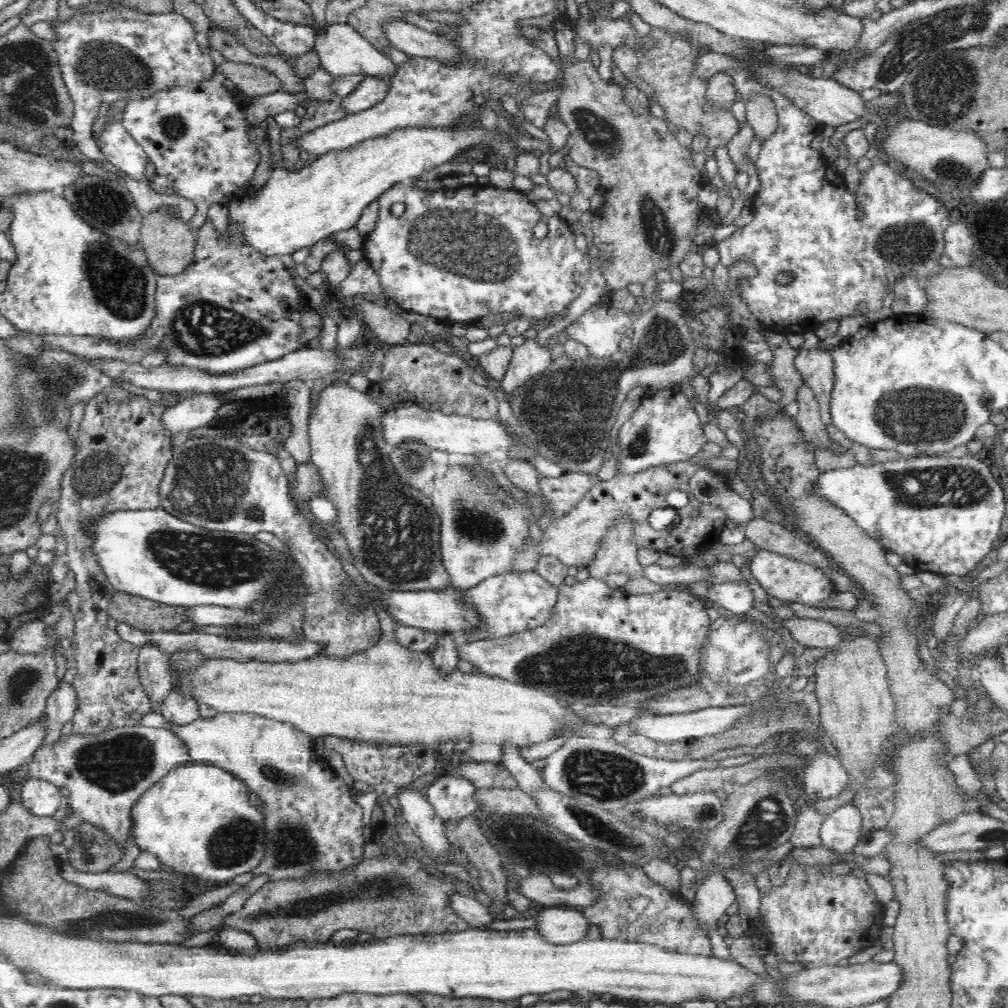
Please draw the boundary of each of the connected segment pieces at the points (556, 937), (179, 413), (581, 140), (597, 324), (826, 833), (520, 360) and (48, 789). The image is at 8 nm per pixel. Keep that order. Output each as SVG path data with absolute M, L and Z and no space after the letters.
M547 907L534 918L533 934L552 944L572 944L586 937L589 920L576 908Z
M200 394L166 407L160 421L162 427L170 431L170 435L188 432L200 426L210 425L220 408L220 400L215 400L207 394Z
M572 58L572 62L568 62L564 66L564 76L566 85L566 93L559 96L557 102L559 106L560 118L565 122L565 125L570 130L570 139L567 142L568 156L580 166L587 169L594 170L598 175L600 175L599 192L604 198L603 205L598 209L592 210L593 220L591 223L592 229L592 244L596 246L599 250L599 254L603 258L607 259L607 267L603 271L603 276L605 277L605 284L608 288L608 295L612 296L617 290L622 290L623 288L628 288L630 284L648 284L650 282L657 282L656 274L661 270L668 270L673 272L678 270L678 266L682 261L685 261L690 253L700 253L704 255L710 250L716 250L718 240L712 238L715 230L718 228L718 223L715 219L712 219L711 210L706 207L706 204L702 203L702 200L698 199L698 192L704 187L705 181L703 180L703 175L699 171L699 168L694 164L694 160L690 155L690 150L684 145L680 144L676 139L676 134L666 124L665 120L658 117L654 117L646 110L645 113L638 113L634 109L631 109L624 100L624 94L622 93L623 88L612 81L603 81L598 75L596 68L592 66L592 61L590 62L578 62Z
M602 304L588 310L578 322L573 322L566 331L568 338L586 346L589 355L604 360L619 352L626 331L632 327L632 315Z
M842 805L828 815L820 830L820 845L838 853L850 853L861 839L861 813L854 805Z
M527 340L513 350L513 358L501 382L500 390L506 399L510 398L527 381L532 381L534 376L546 372L552 364L551 346L540 346L536 344L536 340Z
M32 777L23 783L21 799L30 813L40 817L56 814L65 800L55 784Z

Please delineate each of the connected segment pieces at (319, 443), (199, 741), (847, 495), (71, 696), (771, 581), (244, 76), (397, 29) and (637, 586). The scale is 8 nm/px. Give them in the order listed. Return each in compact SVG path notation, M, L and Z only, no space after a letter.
M346 378L333 381L319 391L316 404L315 406L310 406L308 413L311 462L318 468L319 477L323 480L324 491L327 498L330 499L337 508L338 530L341 531L344 538L347 540L347 546L352 553L352 556L354 556L353 564L370 584L374 584L380 588L387 588L394 592L450 589L450 577L448 576L448 571L446 571L446 568L442 565L440 549L440 518L438 518L438 512L434 510L432 500L426 498L424 494L420 494L420 492L416 492L416 490L414 490L414 494L404 494L404 486L398 482L396 472L388 460L390 444L383 438L383 418L391 410L386 409L386 407L380 407L380 404L376 403L376 399L374 399L372 395L362 393L359 390L350 387Z
M217 712L212 718L202 718L199 716L188 724L176 724L167 721L168 728L178 736L180 740L185 741L186 747L189 748L190 762L206 762L208 765L218 765L218 768L230 771L232 775L242 779L246 786L252 788L264 802L264 828L266 828L266 852L263 854L263 860L259 863L258 868L253 871L256 875L266 875L268 880L278 881L283 879L292 879L295 877L304 877L310 872L316 870L342 870L342 868L350 868L359 864L362 857L362 844L364 844L363 827L363 810L362 806L354 801L353 790L346 786L346 782L342 778L338 778L334 774L332 767L328 765L326 758L315 753L315 741L313 736L307 735L305 732L299 731L293 724L285 723L280 720L270 720L265 716L252 715L251 713L239 712Z
M966 454L962 458L957 457L914 457L913 459L900 459L897 461L885 461L882 463L875 463L873 466L860 466L858 464L853 465L851 468L835 469L834 472L824 472L821 476L818 476L816 482L816 495L820 498L825 498L833 505L837 505L847 515L850 515L856 524L868 533L871 537L874 537L888 552L894 552L898 556L902 557L904 563L912 567L916 571L921 572L935 572L943 575L965 576L971 573L979 562L984 560L984 557L990 550L992 550L992 544L996 542L998 538L998 532L1000 532L1000 524L1002 524L1002 518L1004 518L1004 510L1006 510L1006 498L1004 498L1004 492L1002 486L994 480L988 466L984 462L980 462L980 459L972 456L972 454Z
M59 680L49 696L44 712L47 719L47 735L43 739L43 746L45 743L57 742L62 726L73 718L77 710L78 699L75 686L67 681Z
M761 550L748 562L748 566L749 576L758 580L767 594L781 601L792 600L806 606L830 608L828 603L833 600L834 593L838 593L822 569L780 554Z
M225 60L225 62L215 65L214 70L215 77L220 76L221 80L230 80L236 89L243 92L245 98L270 94L282 89L280 79L262 66L254 66L243 62Z
M403 19L401 22L385 23L384 31L390 44L406 55L439 58L444 62L451 60L456 64L462 60L462 55L458 55L456 47L446 37L440 37Z
M621 514L616 518L616 524L611 526L604 540L601 542L601 547L595 554L595 559L586 566L589 576L606 582L608 575L612 573L625 572L629 576L626 590L630 593L638 593L639 595L652 594L665 588L661 584L653 583L644 577L642 566L638 563L638 547L632 543L634 536L633 523L628 518L628 514Z

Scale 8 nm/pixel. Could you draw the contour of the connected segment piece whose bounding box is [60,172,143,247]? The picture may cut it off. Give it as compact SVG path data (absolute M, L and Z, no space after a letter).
M82 172L80 178L60 190L63 197L70 201L73 209L96 230L105 232L108 236L122 239L131 247L138 247L142 216L138 213L132 193L118 182L98 175Z

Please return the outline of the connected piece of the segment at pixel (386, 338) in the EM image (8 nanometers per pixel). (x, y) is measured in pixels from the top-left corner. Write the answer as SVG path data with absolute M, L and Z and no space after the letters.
M366 299L354 308L357 316L366 323L382 346L403 345L410 334L410 321L400 316L384 301Z

